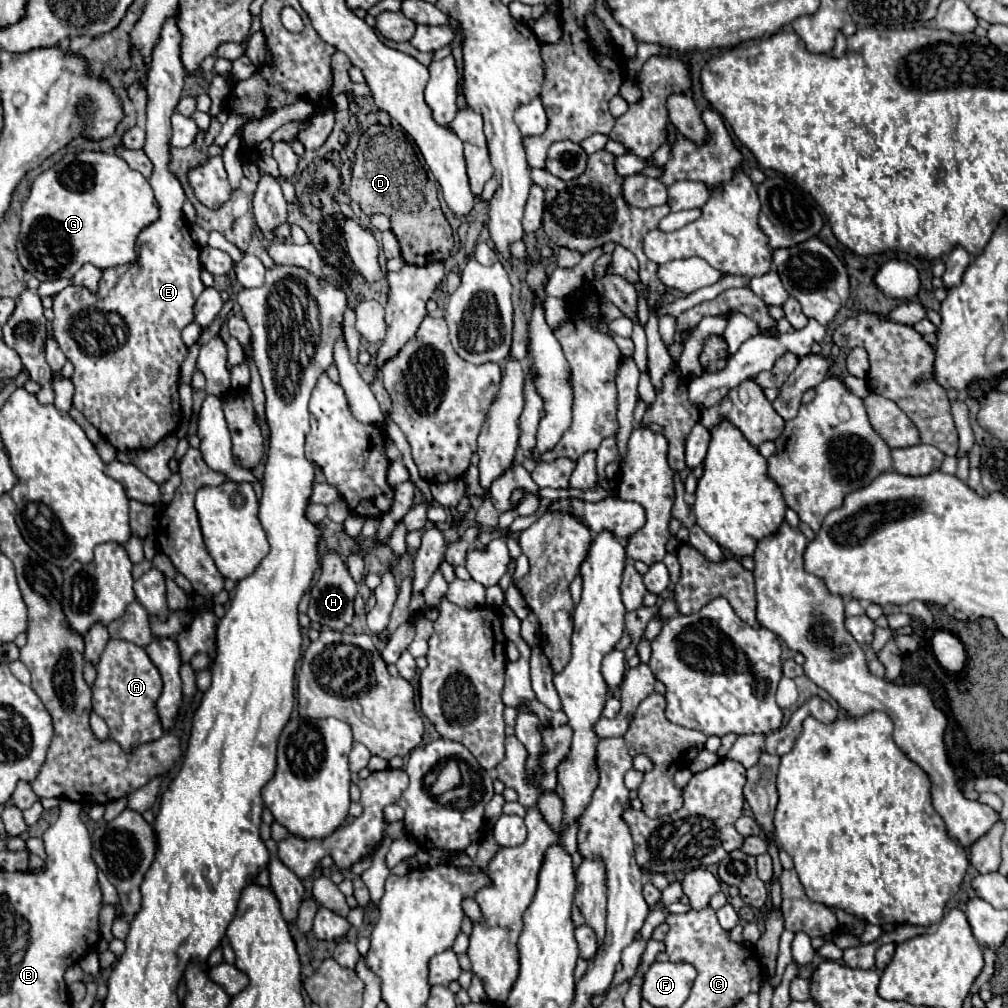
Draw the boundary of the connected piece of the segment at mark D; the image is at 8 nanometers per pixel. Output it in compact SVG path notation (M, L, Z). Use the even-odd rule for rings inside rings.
M380 123L370 125L360 135L356 161L352 167L350 197L362 207L366 215L388 215L404 261L412 265L426 265L428 261L448 259L454 247L454 235L440 209L438 195L426 193L426 171L420 165L414 147L406 139L408 137L404 131L384 129Z

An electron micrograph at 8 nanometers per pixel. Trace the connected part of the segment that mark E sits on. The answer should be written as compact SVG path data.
M174 13L162 25L160 39L152 49L152 61L148 67L148 123L146 123L146 155L154 163L150 185L154 189L160 219L148 225L138 235L138 259L134 263L106 269L98 291L90 293L84 287L68 287L60 295L54 295L54 339L64 351L66 359L74 363L74 407L104 435L104 439L118 451L150 449L164 435L174 433L180 423L180 401L178 401L178 377L180 365L188 357L188 347L180 339L180 331L194 321L194 303L202 293L200 281L200 247L190 237L190 227L184 221L182 203L186 199L180 181L168 171L170 163L170 117L176 103L180 101L184 87L184 65L180 61L180 29L178 15Z

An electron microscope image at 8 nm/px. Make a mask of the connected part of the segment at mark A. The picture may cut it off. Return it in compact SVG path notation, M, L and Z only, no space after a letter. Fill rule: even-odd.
M108 641L100 663L96 665L98 677L92 685L92 709L108 723L110 739L114 739L126 753L136 745L156 741L164 735L156 715L156 699L162 693L162 677L146 651L128 641Z

